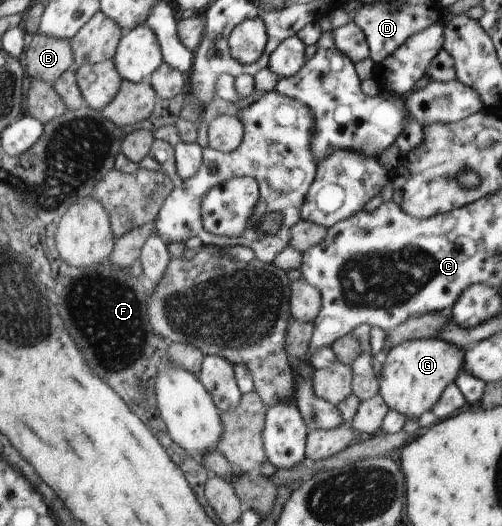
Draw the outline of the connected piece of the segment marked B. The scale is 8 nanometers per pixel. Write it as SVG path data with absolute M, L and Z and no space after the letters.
M39 31L25 53L25 65L29 75L54 85L70 68L76 67L75 50L68 38L44 35Z

